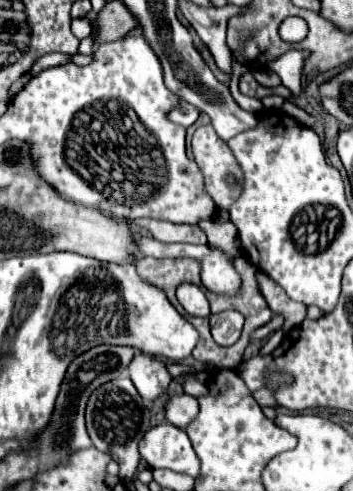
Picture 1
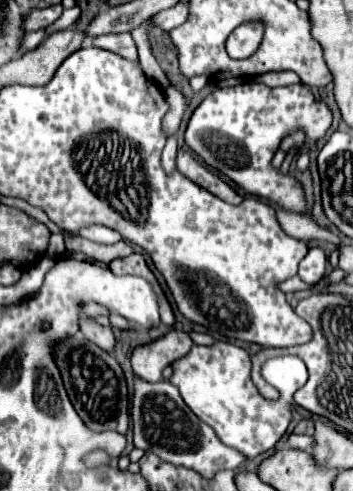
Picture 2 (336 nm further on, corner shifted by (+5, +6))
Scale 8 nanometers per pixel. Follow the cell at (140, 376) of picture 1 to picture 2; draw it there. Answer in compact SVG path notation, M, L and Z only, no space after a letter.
M82 317L82 319L80 319L80 331L82 331L94 345L98 345L100 349L104 349L106 353L114 353L118 341L116 341L116 335L112 333L110 327L102 327L102 325L98 325L98 323L94 323L94 321L86 321L86 317Z

